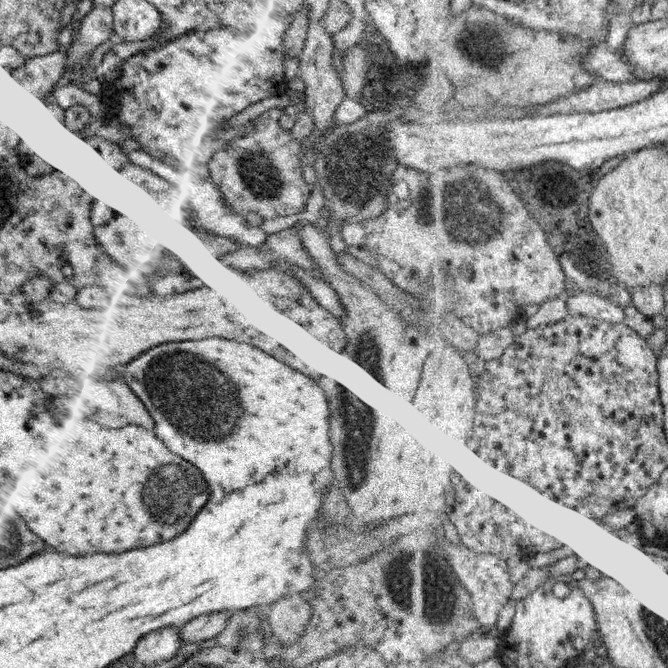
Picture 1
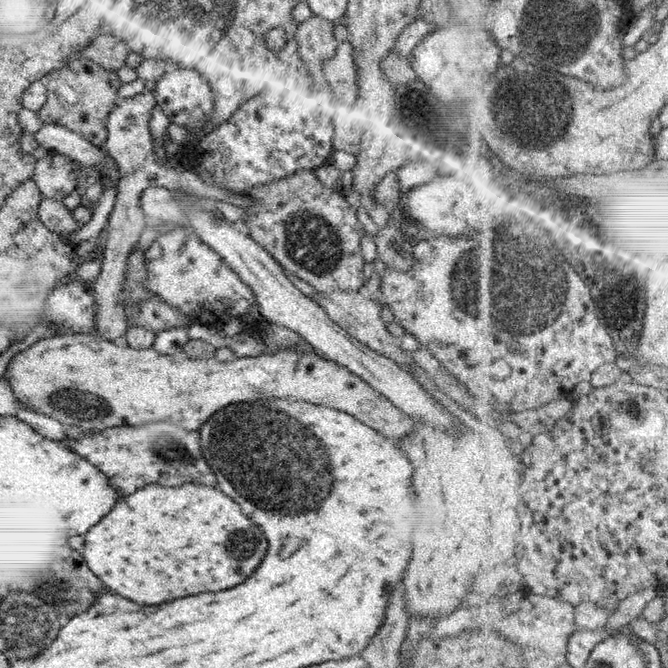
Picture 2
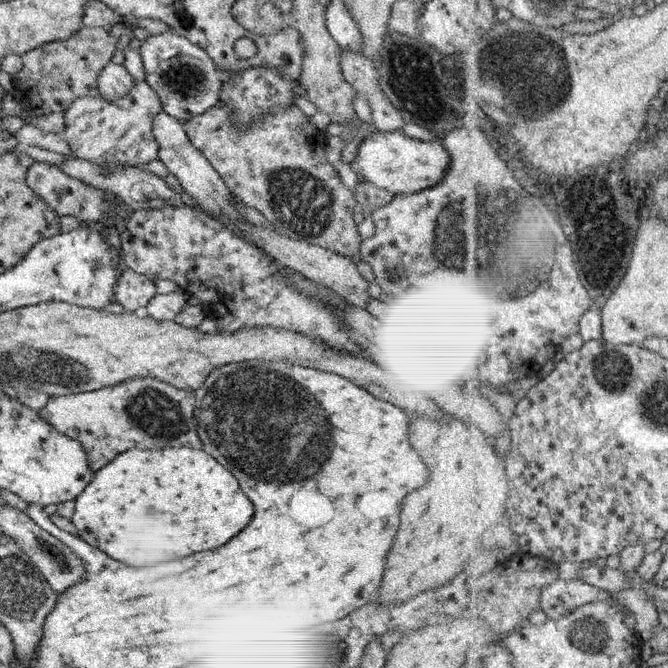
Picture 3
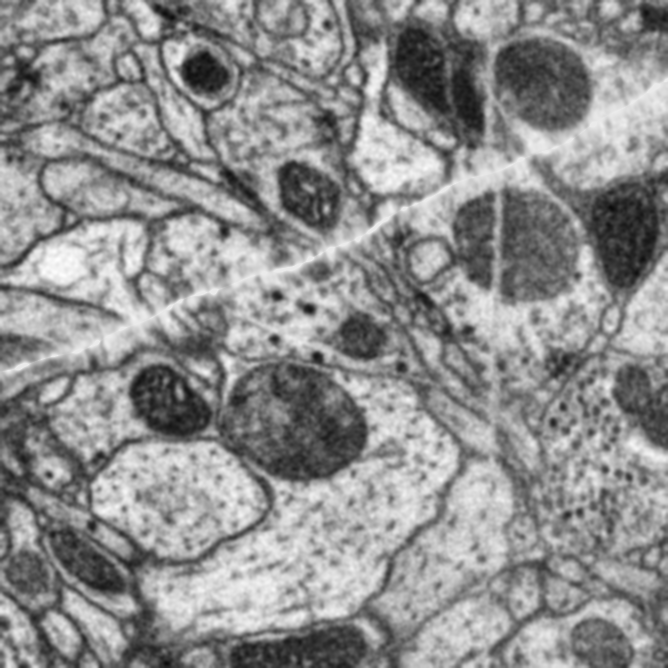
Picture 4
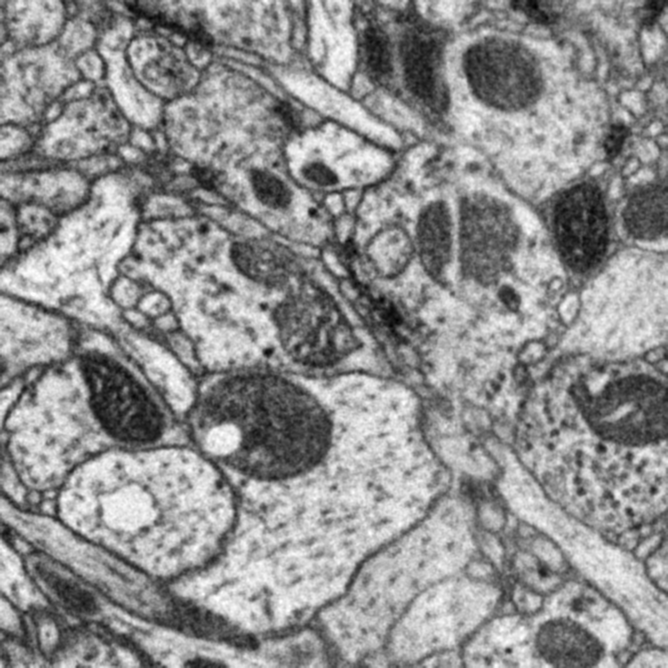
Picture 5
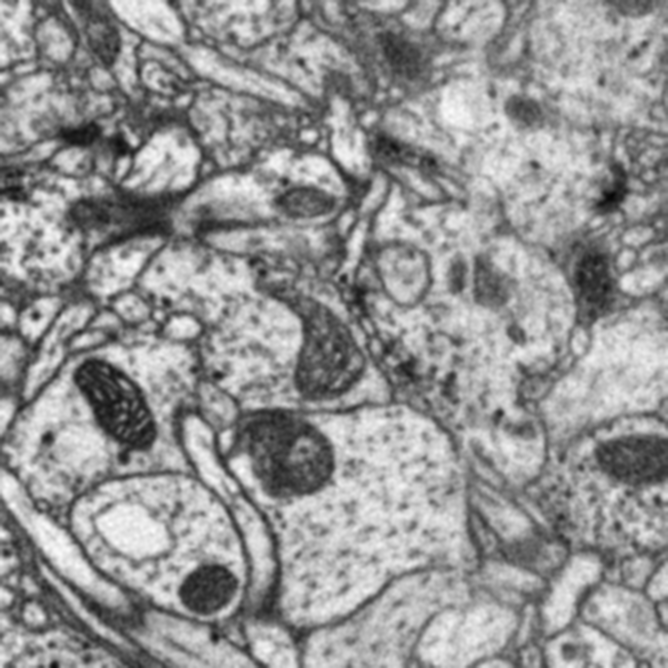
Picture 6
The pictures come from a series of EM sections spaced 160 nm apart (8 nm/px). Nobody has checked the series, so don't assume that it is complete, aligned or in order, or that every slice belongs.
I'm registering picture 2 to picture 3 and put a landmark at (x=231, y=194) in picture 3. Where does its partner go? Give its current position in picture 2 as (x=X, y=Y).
(x=246, y=230)

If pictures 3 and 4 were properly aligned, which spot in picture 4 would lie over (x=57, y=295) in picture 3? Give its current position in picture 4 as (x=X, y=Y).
(x=69, y=288)

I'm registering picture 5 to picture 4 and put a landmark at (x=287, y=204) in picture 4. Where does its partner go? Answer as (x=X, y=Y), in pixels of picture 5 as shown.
(x=257, y=204)

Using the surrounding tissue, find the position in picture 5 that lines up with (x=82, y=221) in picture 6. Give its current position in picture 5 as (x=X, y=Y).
(x=65, y=197)

